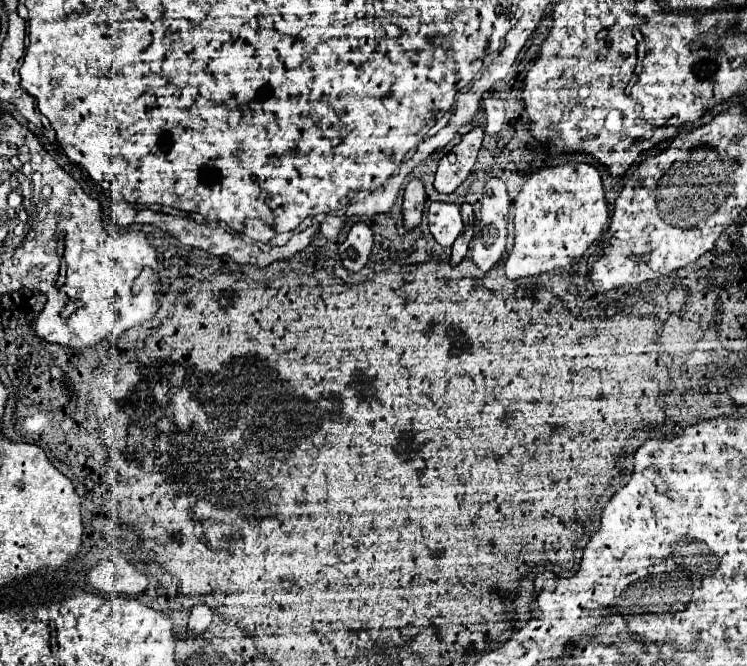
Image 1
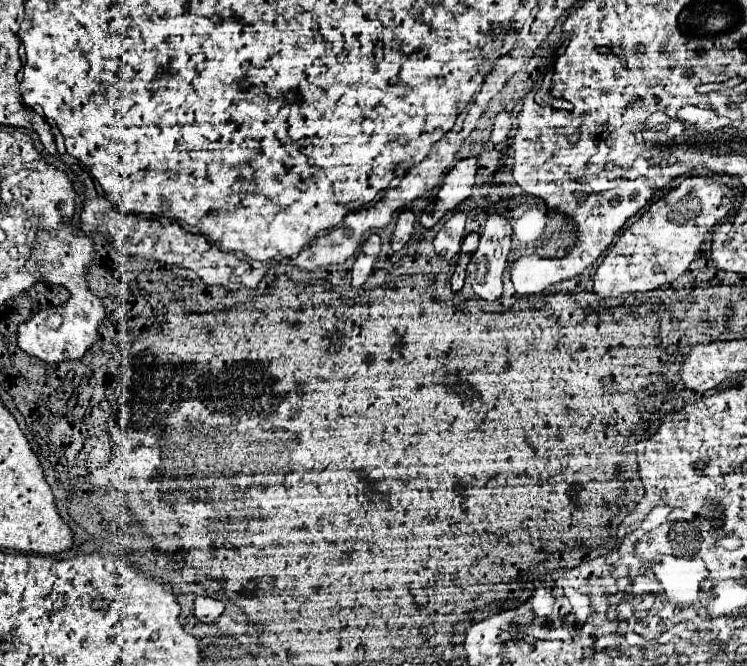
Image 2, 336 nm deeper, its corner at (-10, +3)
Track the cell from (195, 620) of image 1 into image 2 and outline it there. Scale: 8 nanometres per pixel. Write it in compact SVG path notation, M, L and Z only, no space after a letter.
M197 597L195 599L195 617L203 623L215 621L225 611L225 605L219 599L211 597Z

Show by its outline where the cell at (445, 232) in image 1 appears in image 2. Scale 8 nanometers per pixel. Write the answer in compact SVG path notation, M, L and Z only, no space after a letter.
M455 211L445 225L439 229L437 237L433 239L435 251L439 257L443 259L453 259L459 249L461 249L461 241L465 237L465 213L463 211Z

